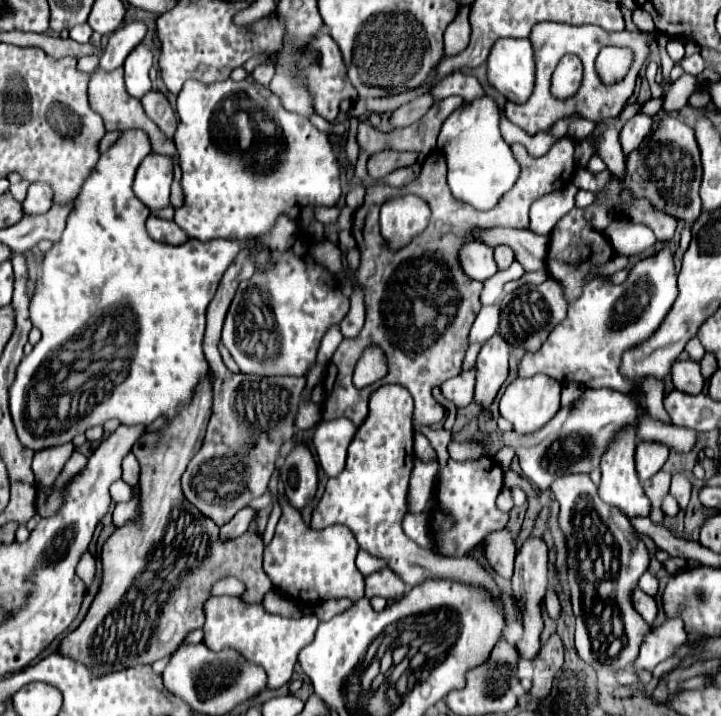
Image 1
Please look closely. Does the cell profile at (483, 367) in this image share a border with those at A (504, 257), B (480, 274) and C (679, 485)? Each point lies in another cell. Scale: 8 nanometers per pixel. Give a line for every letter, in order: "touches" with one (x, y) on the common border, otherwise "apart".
A: apart
B: apart
C: apart

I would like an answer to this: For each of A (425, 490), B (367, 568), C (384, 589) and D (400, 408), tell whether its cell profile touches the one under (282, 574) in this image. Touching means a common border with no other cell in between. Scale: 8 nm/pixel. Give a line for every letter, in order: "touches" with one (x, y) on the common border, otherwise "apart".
A: apart
B: touches (357, 567)
C: touches (364, 586)
D: touches (341, 525)

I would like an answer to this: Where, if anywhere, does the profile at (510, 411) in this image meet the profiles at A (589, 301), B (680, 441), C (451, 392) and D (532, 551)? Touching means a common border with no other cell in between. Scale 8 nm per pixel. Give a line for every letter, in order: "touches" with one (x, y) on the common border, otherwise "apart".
A: touches (542, 373)
B: touches (539, 428)
C: apart
D: apart

